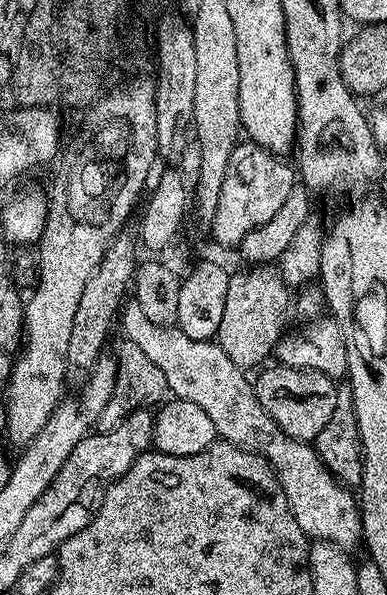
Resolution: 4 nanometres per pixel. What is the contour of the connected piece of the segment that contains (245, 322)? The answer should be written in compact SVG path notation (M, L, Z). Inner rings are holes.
M270 264L268 266L249 266L248 268L241 268L241 270L236 274L236 272L230 273L229 283L227 284L227 305L223 307L223 320L219 324L219 332L216 336L216 343L221 346L223 352L231 358L233 364L241 367L245 372L251 371L252 366L260 367L262 363L272 355L273 349L276 348L278 340L280 340L282 334L286 333L287 325L285 326L285 317L288 316L289 310L291 314L291 294L289 298L289 293L291 293L291 287L285 282L283 276L281 275L280 269L276 265Z

